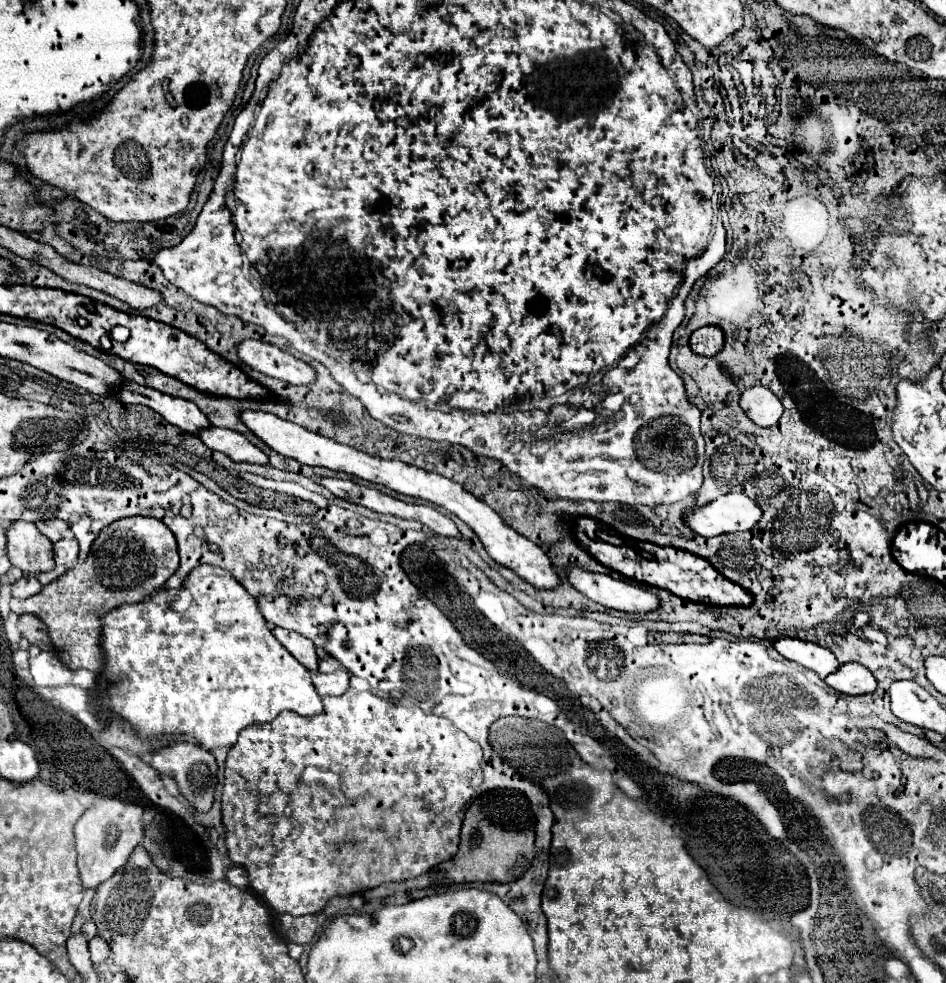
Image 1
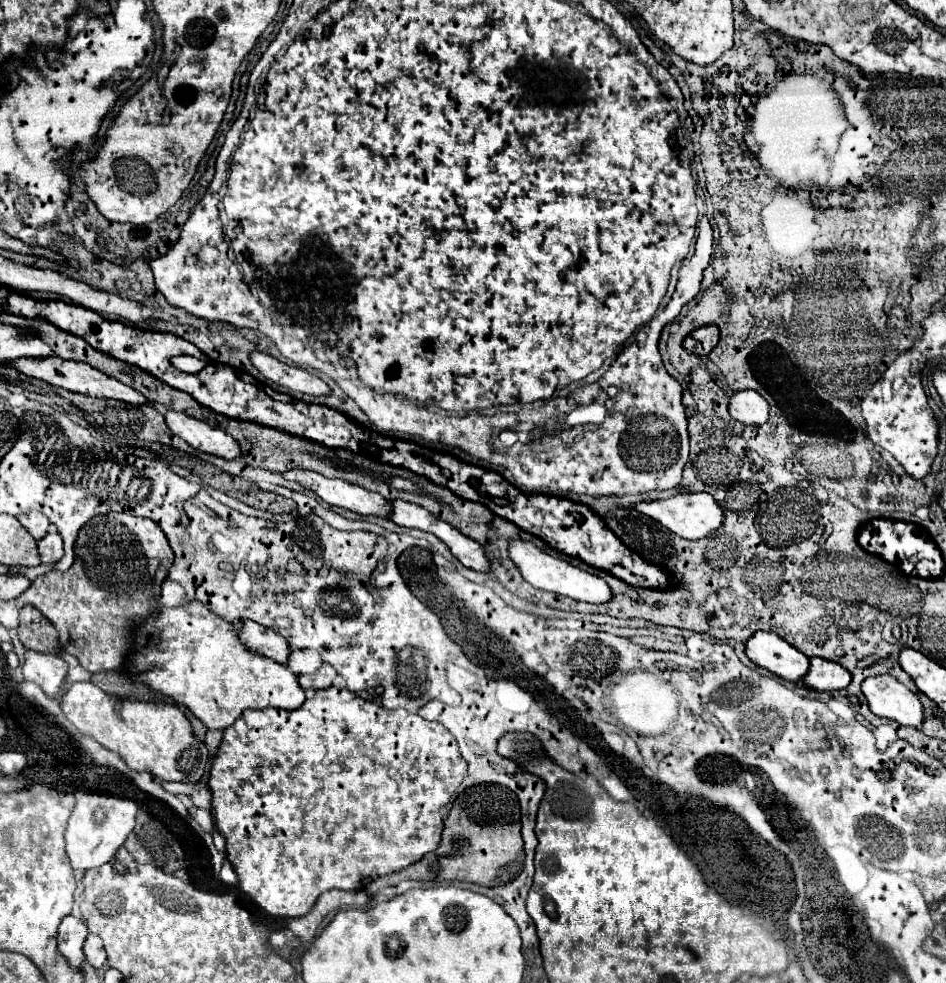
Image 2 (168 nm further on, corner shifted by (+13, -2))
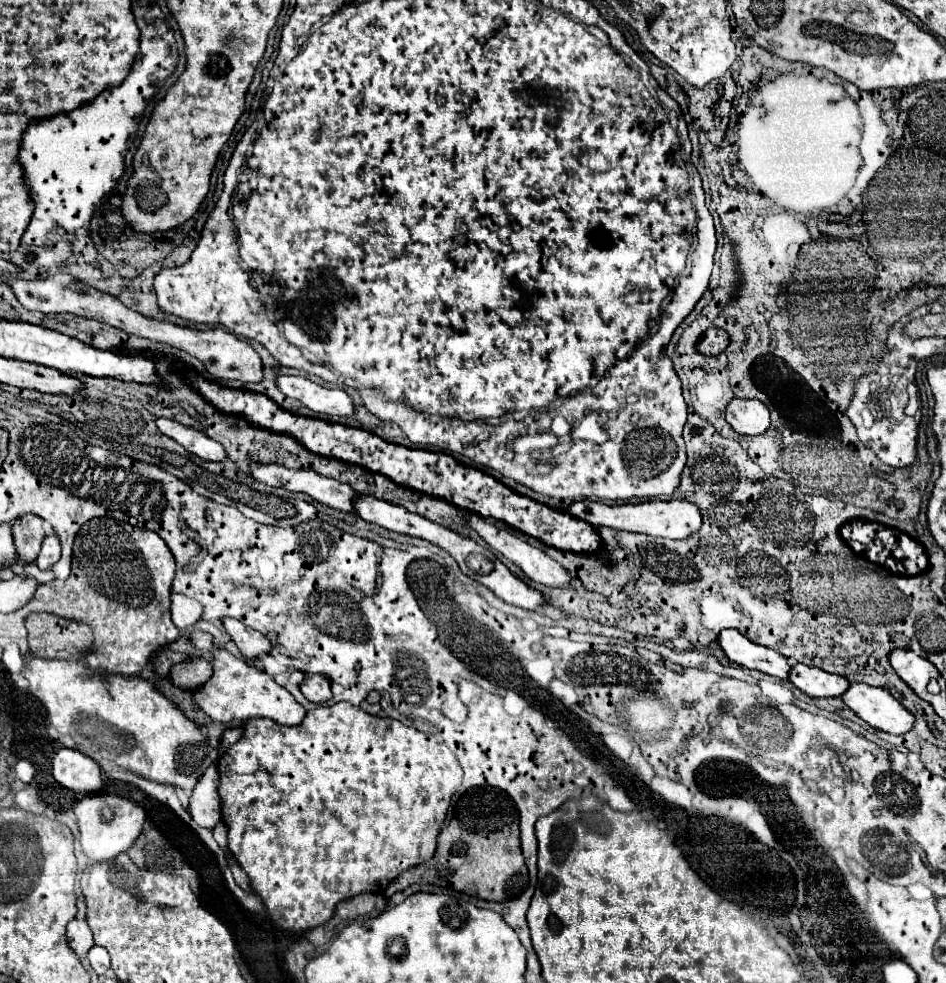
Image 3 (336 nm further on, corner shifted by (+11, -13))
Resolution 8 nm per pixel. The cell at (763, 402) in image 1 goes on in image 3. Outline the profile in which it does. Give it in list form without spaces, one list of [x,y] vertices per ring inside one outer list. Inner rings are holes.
[[[733,397],[725,409],[725,419],[741,435],[763,435],[769,427],[769,409],[759,399]]]

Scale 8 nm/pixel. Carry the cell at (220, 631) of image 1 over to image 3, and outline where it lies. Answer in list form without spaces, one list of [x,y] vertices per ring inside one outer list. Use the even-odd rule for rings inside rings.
[[[195,631],[195,633],[191,633],[191,637],[193,637],[195,647],[199,647],[201,651],[209,651],[209,655],[213,657],[215,673],[203,687],[199,687],[195,691],[197,705],[211,719],[231,723],[231,721],[247,721],[251,717],[269,717],[269,719],[277,721],[279,725],[299,725],[305,719],[305,715],[307,715],[305,707],[301,703],[297,703],[289,691],[285,691],[281,685],[277,685],[271,675],[257,671],[255,667],[247,665],[245,661],[235,659],[231,653],[213,647],[211,635],[207,635],[207,633]]]

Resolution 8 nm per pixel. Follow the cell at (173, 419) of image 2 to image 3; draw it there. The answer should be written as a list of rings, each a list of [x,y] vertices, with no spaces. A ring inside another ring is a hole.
[[[155,417],[155,425],[159,427],[159,431],[163,435],[175,439],[179,445],[183,445],[189,453],[197,455],[199,459],[209,459],[209,461],[225,459],[223,447],[193,427],[185,427],[181,423],[177,423],[173,419],[165,419],[165,417]]]

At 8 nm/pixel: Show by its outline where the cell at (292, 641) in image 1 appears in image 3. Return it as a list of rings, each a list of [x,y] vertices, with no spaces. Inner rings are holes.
[[[223,617],[223,627],[225,627],[225,633],[229,635],[229,639],[241,649],[241,653],[251,659],[251,657],[257,657],[261,653],[269,653],[271,649],[271,643],[265,635],[261,635],[259,631],[255,629],[249,629],[245,627],[241,621],[237,619],[231,619],[231,617]]]

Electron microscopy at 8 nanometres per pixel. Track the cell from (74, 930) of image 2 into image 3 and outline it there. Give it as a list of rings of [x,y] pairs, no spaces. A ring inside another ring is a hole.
[[[73,919],[67,925],[67,939],[69,939],[71,949],[77,953],[77,957],[85,957],[87,951],[95,945],[93,943],[93,933],[91,933],[85,919]]]

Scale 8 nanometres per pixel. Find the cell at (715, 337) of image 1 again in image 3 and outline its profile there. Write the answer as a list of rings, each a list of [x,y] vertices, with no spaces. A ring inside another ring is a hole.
[[[707,329],[701,337],[701,341],[697,343],[697,351],[705,353],[705,355],[719,355],[725,351],[725,347],[729,345],[729,335],[725,329]]]

